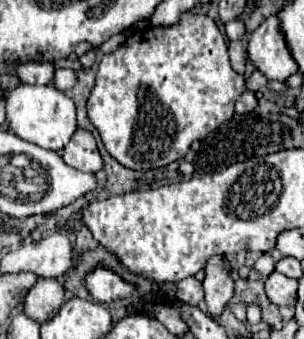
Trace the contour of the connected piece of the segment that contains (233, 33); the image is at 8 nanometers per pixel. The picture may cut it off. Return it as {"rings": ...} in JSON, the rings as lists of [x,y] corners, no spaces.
{"rings":[[[235,19],[225,23],[225,33],[230,41],[241,40],[246,32],[246,26],[241,19]]]}

